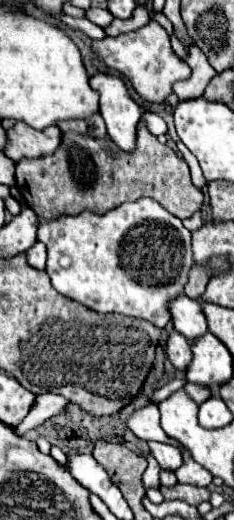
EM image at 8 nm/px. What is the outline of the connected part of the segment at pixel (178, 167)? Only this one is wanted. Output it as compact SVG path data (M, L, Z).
M142 123L138 125L138 147L134 153L124 153L110 139L94 139L72 131L64 133L62 145L54 155L16 163L16 187L26 205L42 219L58 219L82 211L108 213L126 201L142 197L156 199L166 211L188 219L204 201L202 191L190 181L186 161L168 145L158 143Z

